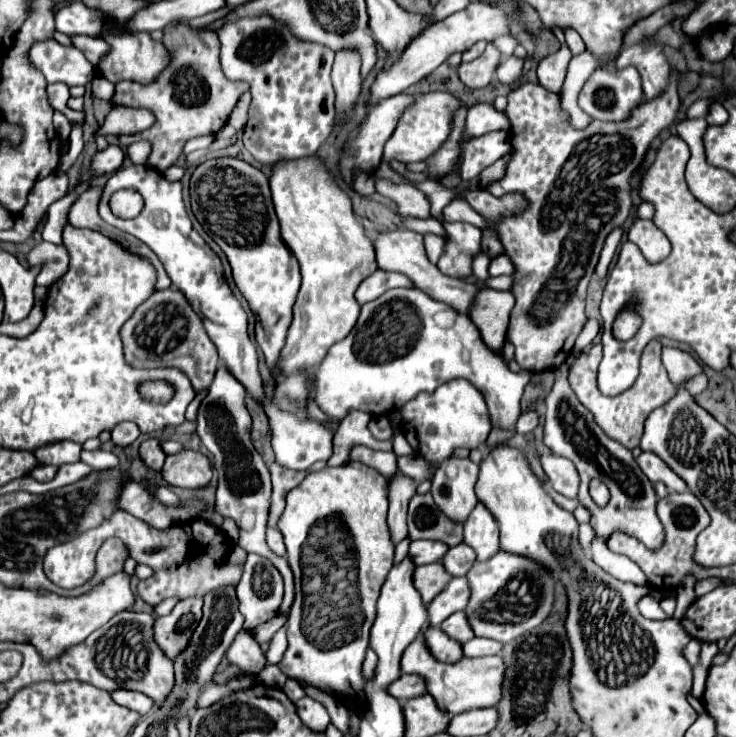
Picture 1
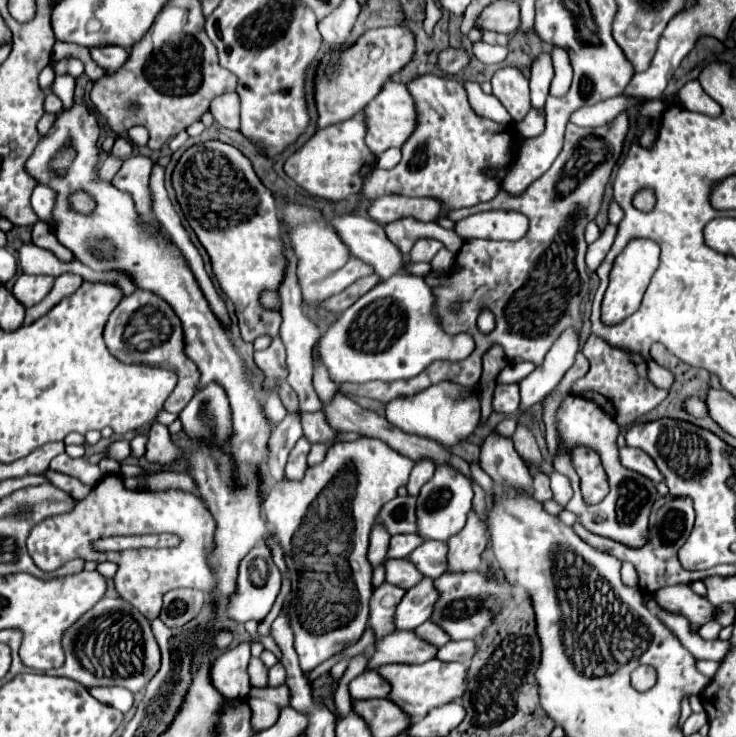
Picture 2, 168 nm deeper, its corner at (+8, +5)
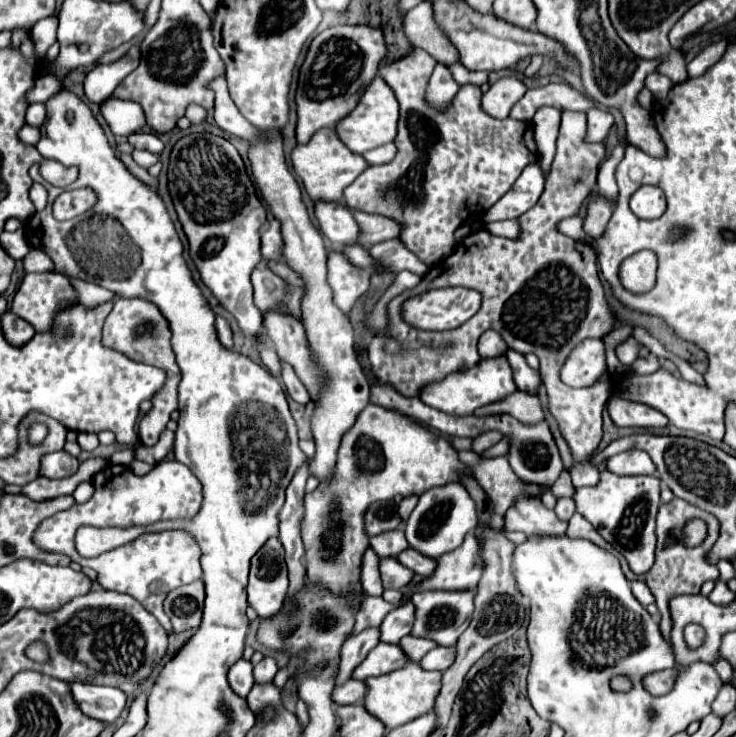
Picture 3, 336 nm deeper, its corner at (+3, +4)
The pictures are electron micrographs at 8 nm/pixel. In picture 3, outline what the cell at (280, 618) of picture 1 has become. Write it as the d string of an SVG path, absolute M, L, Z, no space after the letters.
M239 659L235 665L231 665L229 669L229 685L231 689L239 695L239 697L247 697L247 693L251 691L255 679L253 679L253 663L247 659Z

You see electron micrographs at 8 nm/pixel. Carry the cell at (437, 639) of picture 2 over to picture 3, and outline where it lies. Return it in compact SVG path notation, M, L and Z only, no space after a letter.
M405 635L405 637L399 641L399 645L403 647L403 651L407 653L409 661L413 661L413 663L419 663L421 657L423 657L427 651L431 651L433 647L437 647L437 643L433 643L431 639L419 639L419 637L413 637L413 635Z

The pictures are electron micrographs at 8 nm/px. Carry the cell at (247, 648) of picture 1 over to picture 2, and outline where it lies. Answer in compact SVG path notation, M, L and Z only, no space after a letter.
M260 658L250 660L248 672L250 672L250 684L254 688L266 688L268 686L268 668L260 662Z

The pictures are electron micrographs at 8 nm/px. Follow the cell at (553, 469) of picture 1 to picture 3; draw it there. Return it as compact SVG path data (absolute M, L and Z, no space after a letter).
M561 497L561 499L557 501L555 513L557 513L557 517L559 517L559 519L569 521L569 519L571 519L571 515L575 513L575 501L573 501L571 497Z

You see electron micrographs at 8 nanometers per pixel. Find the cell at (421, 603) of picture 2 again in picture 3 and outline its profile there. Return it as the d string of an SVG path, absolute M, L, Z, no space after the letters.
M407 599L401 607L389 611L379 627L381 641L385 643L399 643L405 635L413 629L413 601Z

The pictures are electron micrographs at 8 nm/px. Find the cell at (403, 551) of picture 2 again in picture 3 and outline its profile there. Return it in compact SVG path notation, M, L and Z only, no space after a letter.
M395 529L371 537L371 547L379 557L397 557L401 551L409 549L409 543L405 539L405 533L401 529Z

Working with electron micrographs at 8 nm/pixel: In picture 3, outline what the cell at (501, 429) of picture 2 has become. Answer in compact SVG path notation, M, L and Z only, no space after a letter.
M487 431L487 433L483 433L483 435L473 439L473 451L475 453L483 453L485 449L493 447L495 443L499 443L501 439L503 439L503 435L499 431Z

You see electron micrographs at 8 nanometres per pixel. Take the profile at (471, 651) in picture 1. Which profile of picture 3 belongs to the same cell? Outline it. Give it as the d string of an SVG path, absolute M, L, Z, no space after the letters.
M439 645L421 659L421 667L429 669L429 671L445 671L453 665L455 657L457 657L455 647L441 647Z

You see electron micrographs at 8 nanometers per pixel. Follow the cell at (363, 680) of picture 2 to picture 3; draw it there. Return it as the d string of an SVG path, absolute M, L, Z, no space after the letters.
M349 679L345 685L333 691L333 701L337 705L353 705L353 703L363 703L365 695L367 695L365 683L357 679Z

